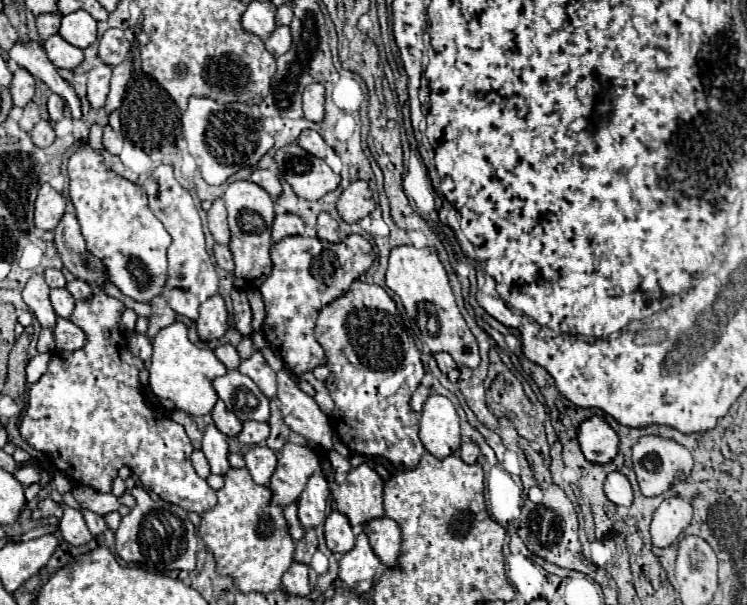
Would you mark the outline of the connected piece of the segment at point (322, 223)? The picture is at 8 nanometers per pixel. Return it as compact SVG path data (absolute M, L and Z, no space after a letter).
M320 213L318 215L318 225L316 225L316 235L322 241L338 243L340 241L340 237L338 237L338 223L328 213Z

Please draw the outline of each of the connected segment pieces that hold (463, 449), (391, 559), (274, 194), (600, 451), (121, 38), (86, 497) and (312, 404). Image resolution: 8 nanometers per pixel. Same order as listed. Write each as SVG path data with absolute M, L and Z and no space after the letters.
M464 439L464 443L460 445L460 449L454 455L460 457L464 463L476 463L478 461L478 455L480 455L480 449L478 449L478 445L474 441Z
M378 517L362 525L364 533L370 539L374 553L382 559L384 565L394 567L400 551L400 527L390 517Z
M254 169L254 173L250 175L250 181L260 185L262 189L266 189L272 199L278 199L282 195L280 179L272 171L268 171L268 169Z
M602 417L582 421L578 441L584 457L592 463L610 463L618 453L618 435Z
M108 29L100 39L100 59L106 65L116 67L128 57L130 47L132 43L122 29Z
M74 487L72 495L84 509L90 509L90 511L94 511L98 515L118 511L118 507L120 507L120 501L118 501L118 497L114 493L102 495L98 491L90 489L90 487Z
M280 369L278 373L278 399L284 423L308 443L316 443L322 449L332 449L332 427L330 419L320 411L316 401L306 395L288 371Z

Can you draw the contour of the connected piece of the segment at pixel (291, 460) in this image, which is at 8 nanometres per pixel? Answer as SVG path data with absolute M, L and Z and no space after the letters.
M286 443L278 453L278 467L268 485L274 493L272 503L284 507L296 501L304 491L308 477L316 471L320 471L320 463L312 447Z

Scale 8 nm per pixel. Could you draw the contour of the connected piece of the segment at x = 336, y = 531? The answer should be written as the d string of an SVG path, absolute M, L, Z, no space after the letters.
M332 511L326 519L326 529L324 529L324 537L326 537L326 545L332 553L348 553L354 547L354 533L350 527L350 521L346 515Z

